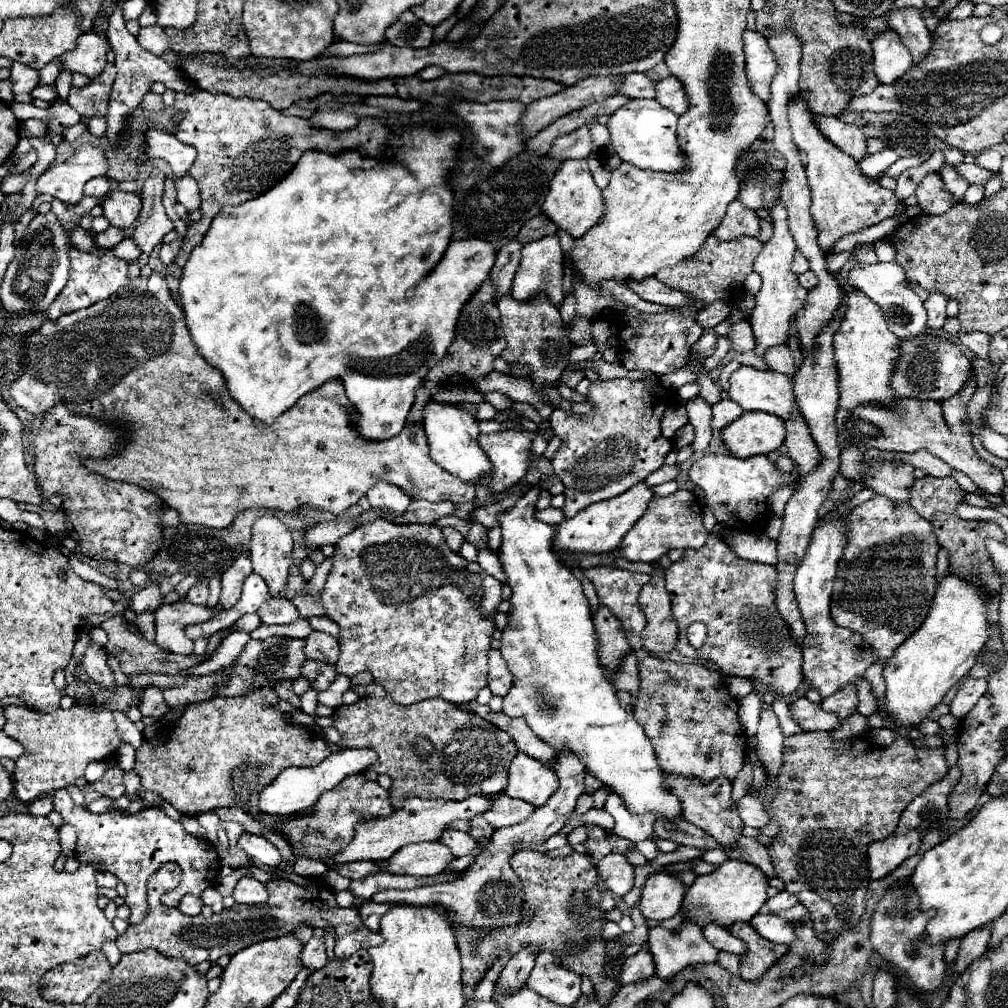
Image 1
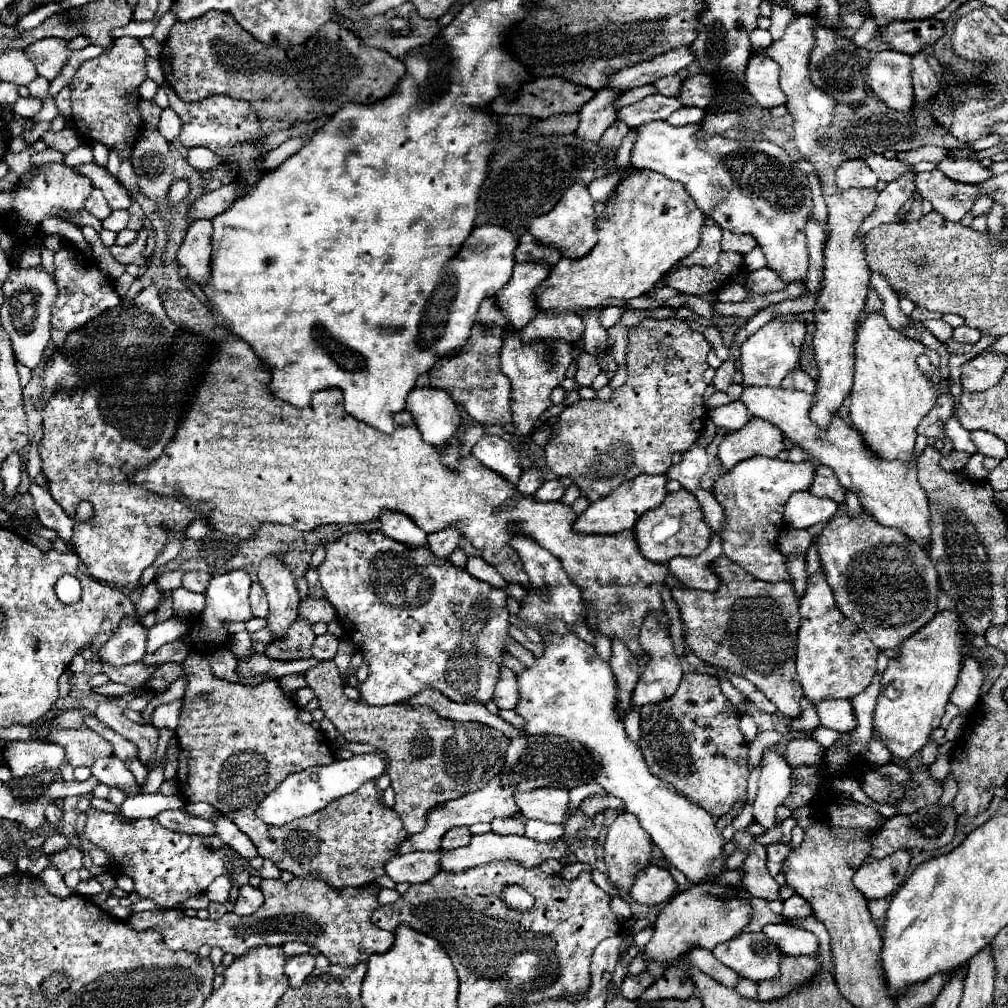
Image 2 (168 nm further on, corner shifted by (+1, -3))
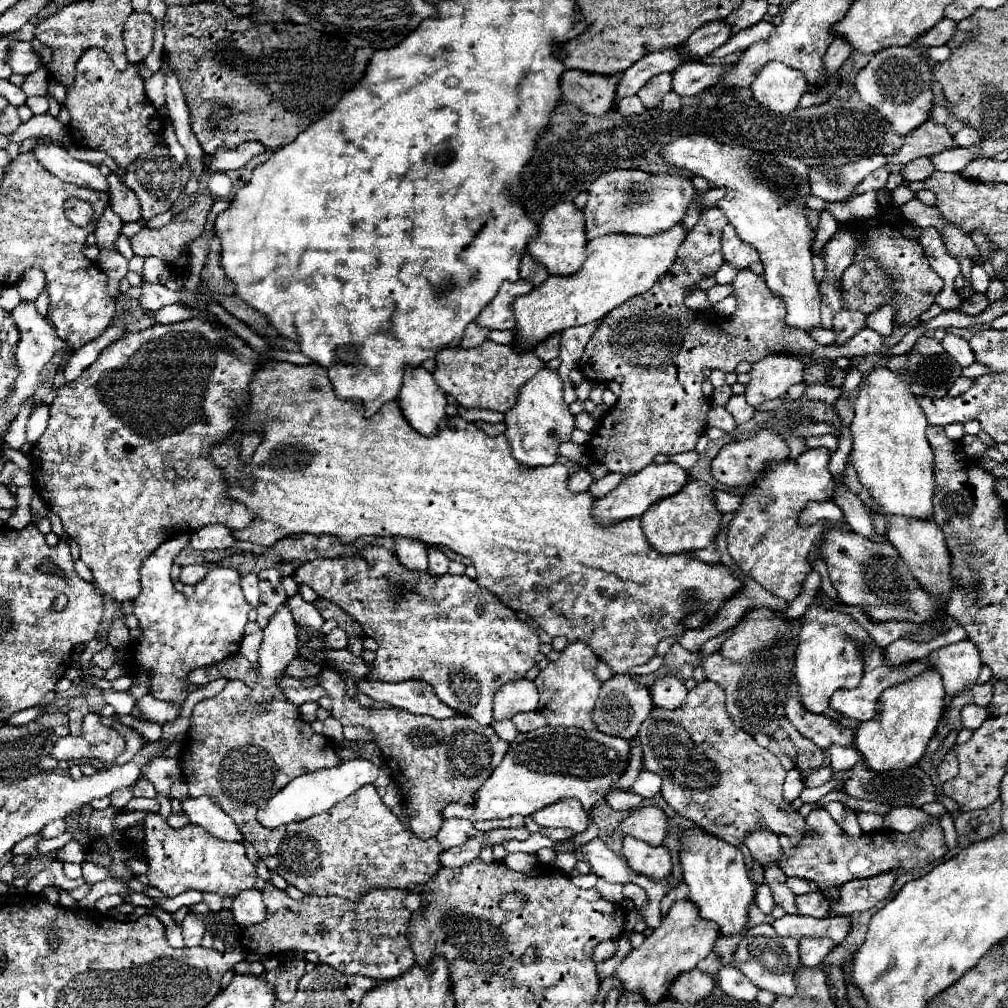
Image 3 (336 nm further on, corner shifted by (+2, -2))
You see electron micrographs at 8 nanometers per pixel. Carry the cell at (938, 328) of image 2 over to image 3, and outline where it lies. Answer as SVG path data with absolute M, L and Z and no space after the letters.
M947 333L947 335L943 337L941 345L943 345L943 349L945 349L961 367L967 367L967 365L975 363L975 355L973 355L973 351L971 351L971 347L969 347L969 343L967 343L965 339L961 339L961 337L953 335L953 333Z

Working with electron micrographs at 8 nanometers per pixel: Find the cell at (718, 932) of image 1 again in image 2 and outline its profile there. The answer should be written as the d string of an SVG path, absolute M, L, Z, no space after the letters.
M742 932L740 936L716 946L714 956L740 976L754 982L780 976L782 952L764 936L764 932Z

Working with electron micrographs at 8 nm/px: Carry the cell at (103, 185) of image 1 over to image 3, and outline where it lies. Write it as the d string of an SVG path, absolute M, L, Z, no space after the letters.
M107 207L103 215L97 219L97 247L115 247L115 239L121 233L121 219Z

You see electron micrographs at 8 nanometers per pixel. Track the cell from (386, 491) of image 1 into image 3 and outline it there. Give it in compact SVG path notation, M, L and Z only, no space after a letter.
M393 539L395 555L411 571L427 571L427 547L419 539Z

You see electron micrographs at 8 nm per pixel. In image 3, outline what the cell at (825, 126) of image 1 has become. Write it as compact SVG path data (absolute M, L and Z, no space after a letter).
M923 157L923 159L915 159L915 161L907 163L907 167L903 167L903 177L907 181L923 181L933 171L935 171L935 167L931 165L931 161L927 157Z

